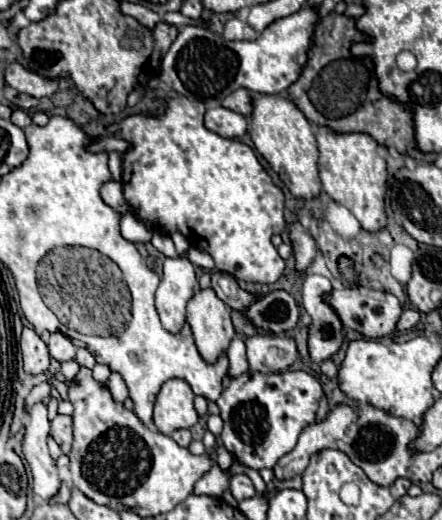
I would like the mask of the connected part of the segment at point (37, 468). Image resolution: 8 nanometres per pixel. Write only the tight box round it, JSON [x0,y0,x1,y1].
[22,402,60,500]

